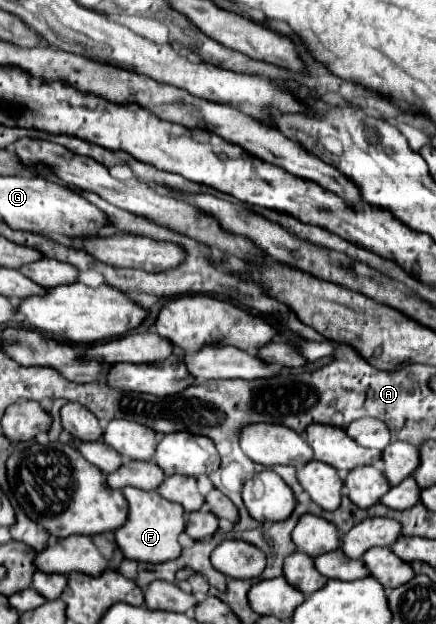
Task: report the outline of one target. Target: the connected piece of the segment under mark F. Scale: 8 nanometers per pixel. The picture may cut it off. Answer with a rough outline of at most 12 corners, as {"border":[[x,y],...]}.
{"border":[[121,491],[123,557],[165,563],[181,553],[183,507],[157,491]]}

